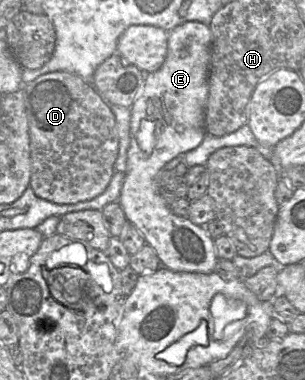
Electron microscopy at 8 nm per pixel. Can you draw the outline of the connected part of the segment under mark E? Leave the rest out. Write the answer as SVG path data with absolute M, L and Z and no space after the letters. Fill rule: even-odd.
M186 21L168 32L167 55L162 66L146 75L145 84L132 104L130 145L127 169L119 202L127 220L143 234L161 261L161 266L175 272L208 274L215 271L218 261L214 240L203 226L196 225L188 217L177 216L164 202L157 187L157 174L174 158L197 148L207 134L205 108L208 98L212 34L209 25L199 21Z

